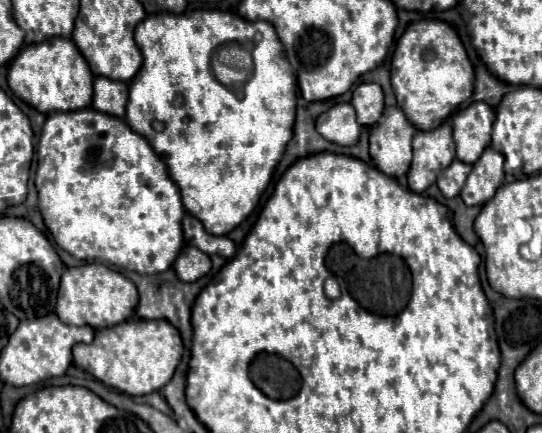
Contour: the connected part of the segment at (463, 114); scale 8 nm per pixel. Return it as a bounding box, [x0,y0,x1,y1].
[452,101,494,165]

